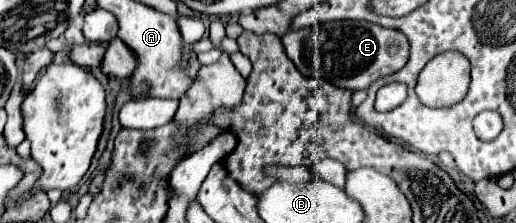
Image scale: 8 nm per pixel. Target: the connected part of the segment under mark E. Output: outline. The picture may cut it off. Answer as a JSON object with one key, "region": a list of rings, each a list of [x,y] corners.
{"region":[[[363,20],[323,22],[287,32],[281,38],[289,60],[303,76],[319,76],[349,90],[369,88],[371,82],[401,70],[409,60],[409,40],[403,32]]]}

